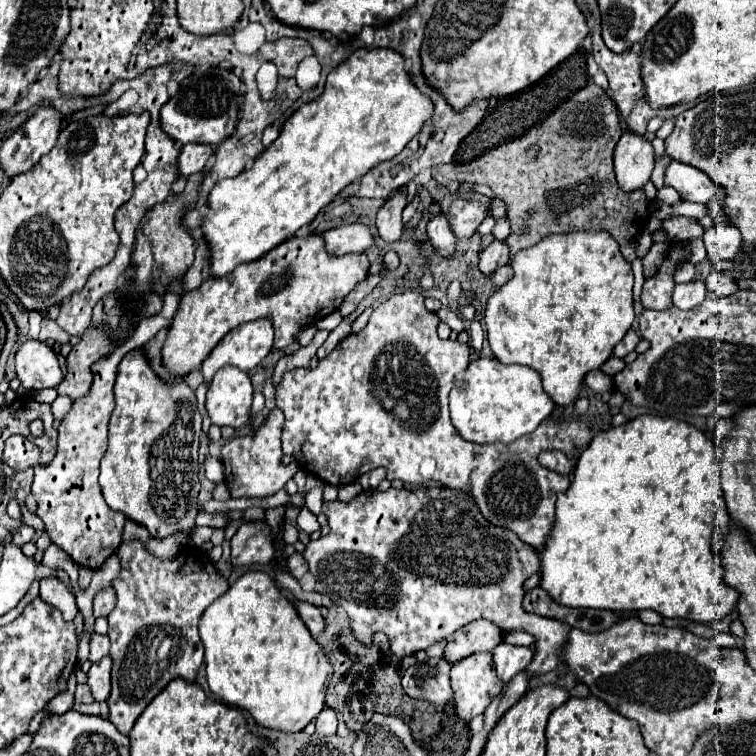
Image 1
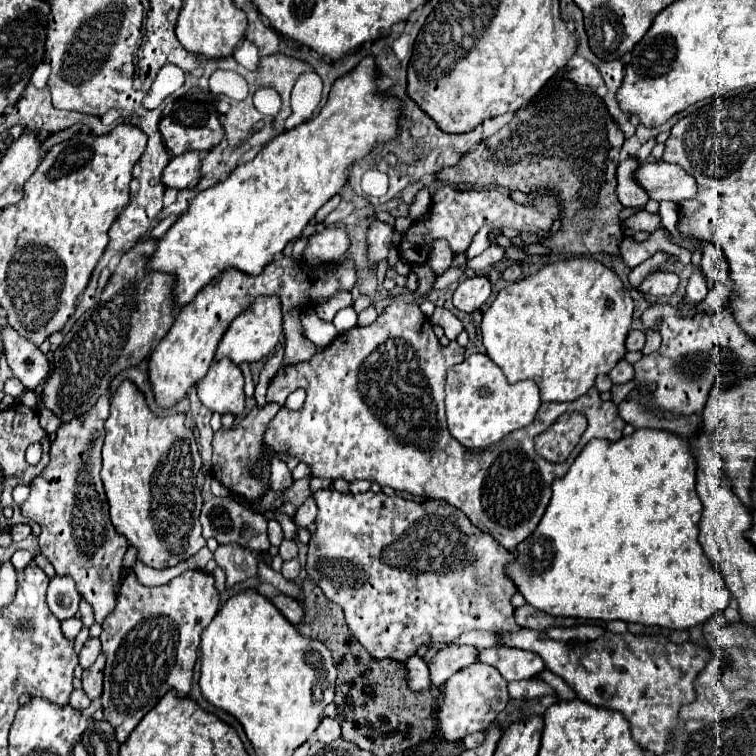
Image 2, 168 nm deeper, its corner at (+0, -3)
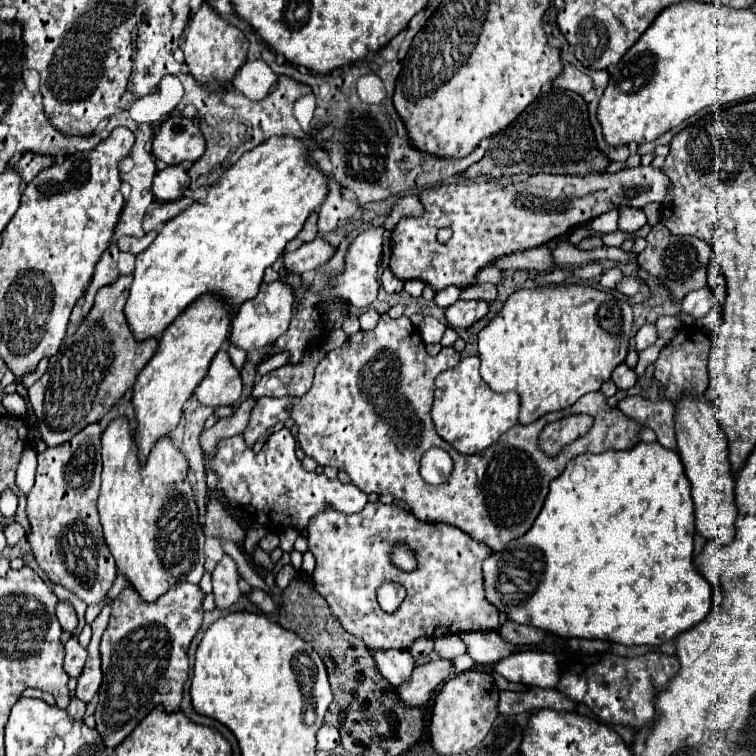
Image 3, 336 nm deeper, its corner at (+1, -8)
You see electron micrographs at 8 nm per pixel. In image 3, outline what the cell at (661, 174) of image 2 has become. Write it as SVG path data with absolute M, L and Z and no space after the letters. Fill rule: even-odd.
M637 166L623 168L617 174L591 174L591 176L555 176L555 174L535 174L527 182L519 182L515 186L495 186L495 184L445 184L425 188L419 194L419 200L425 206L423 216L419 218L403 218L391 236L391 268L399 280L423 280L433 286L435 292L457 284L461 288L471 286L475 274L491 264L495 258L513 254L519 250L529 250L535 246L543 246L549 240L571 232L575 226L593 220L595 216L609 212L611 208L635 206L643 208L651 202L665 202L669 198L669 176L663 170L653 166ZM441 228L451 228L453 236L447 244L437 242L437 232Z

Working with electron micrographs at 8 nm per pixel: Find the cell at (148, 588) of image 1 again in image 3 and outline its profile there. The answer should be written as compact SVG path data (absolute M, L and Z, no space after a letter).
M189 582L171 586L165 596L151 604L131 586L119 594L101 638L103 684L95 710L97 732L107 748L119 746L155 706L163 706L167 712L179 710L183 686L189 676L187 650L205 614L203 598L205 592Z

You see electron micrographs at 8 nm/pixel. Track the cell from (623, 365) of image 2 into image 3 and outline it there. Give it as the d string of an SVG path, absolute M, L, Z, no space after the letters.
M619 364L619 366L613 370L611 380L615 382L617 388L621 388L621 390L629 390L629 388L635 386L635 382L637 382L637 374L635 374L627 364Z

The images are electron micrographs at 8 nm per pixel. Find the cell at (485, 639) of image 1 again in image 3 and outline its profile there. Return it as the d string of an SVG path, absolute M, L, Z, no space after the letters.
M433 658L431 662L417 666L413 678L397 688L399 698L405 706L425 706L431 700L435 688L453 676L453 662L445 658Z

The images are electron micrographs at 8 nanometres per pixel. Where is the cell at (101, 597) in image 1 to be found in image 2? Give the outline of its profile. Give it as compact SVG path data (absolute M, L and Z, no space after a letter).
M106 393L106 397L100 397L90 413L84 413L82 417L72 419L70 423L58 427L56 439L50 445L50 463L42 469L38 477L34 477L34 481L30 483L30 495L22 505L22 515L34 519L42 527L38 535L42 555L54 565L56 575L66 575L74 579L78 593L92 605L96 613L96 623L102 623L114 611L116 605L114 585L120 579L122 557L128 549L126 539L116 533L114 525L110 525L108 501L100 479L102 469L100 451L104 443L104 421L108 419L108 413L110 413L110 393Z

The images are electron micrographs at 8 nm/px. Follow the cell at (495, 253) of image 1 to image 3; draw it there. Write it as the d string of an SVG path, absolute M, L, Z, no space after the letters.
M457 300L445 312L449 324L457 328L469 328L473 322L483 318L489 312L489 304L485 300Z

